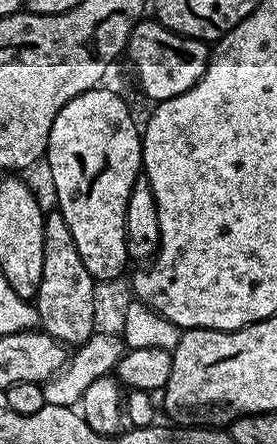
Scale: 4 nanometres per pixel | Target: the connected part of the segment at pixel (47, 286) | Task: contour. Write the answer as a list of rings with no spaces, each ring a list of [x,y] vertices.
[[[56,209],[48,212],[43,229],[43,281],[39,281],[35,300],[40,330],[70,348],[84,345],[96,332],[94,284],[83,257],[79,257],[79,249],[75,249],[75,237],[71,237],[67,221]]]

